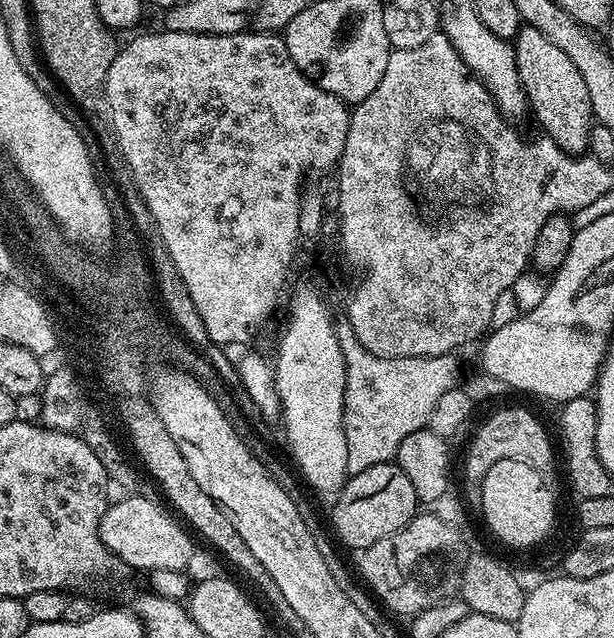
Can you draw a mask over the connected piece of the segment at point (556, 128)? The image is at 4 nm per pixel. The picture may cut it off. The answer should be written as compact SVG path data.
M527 25L519 29L513 46L527 106L542 127L541 132L570 156L583 154L589 148L594 120L588 87L575 63L547 36Z

